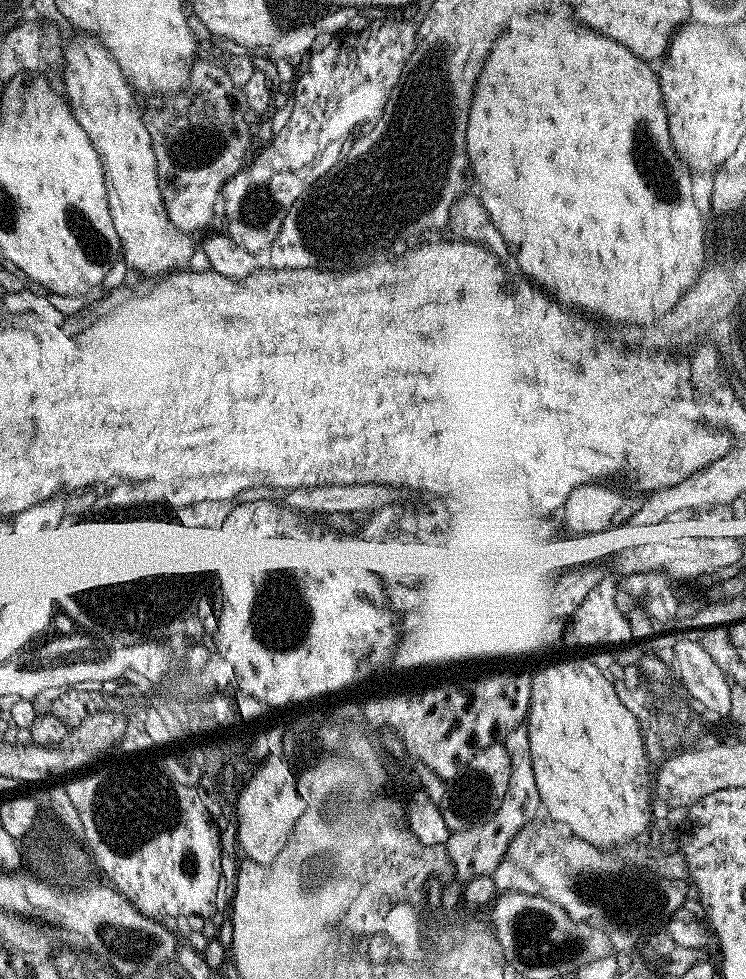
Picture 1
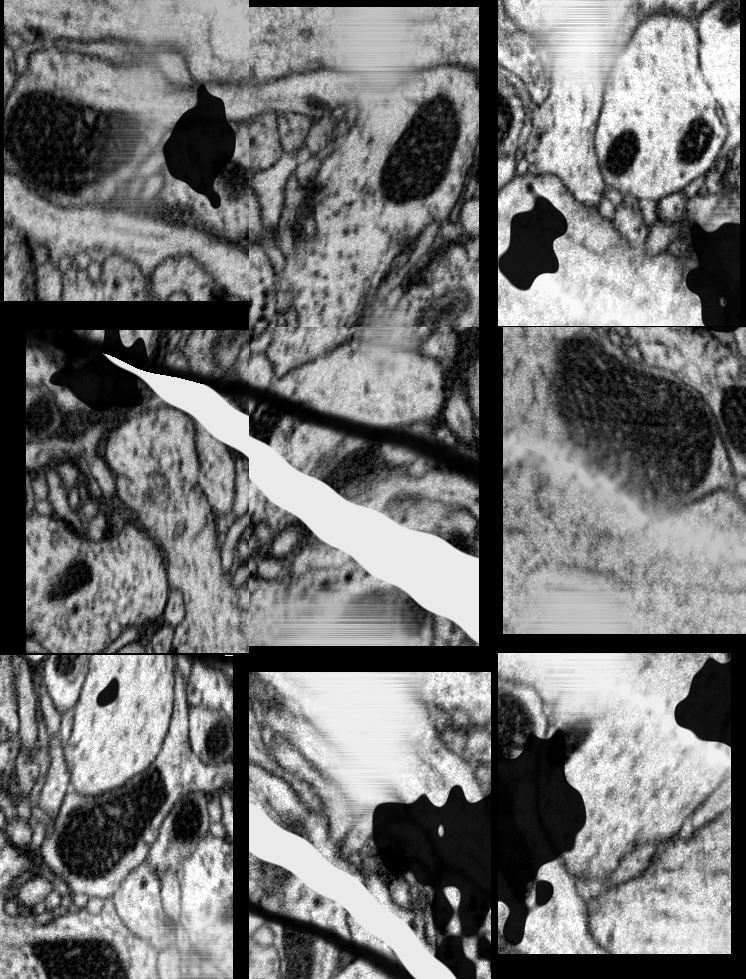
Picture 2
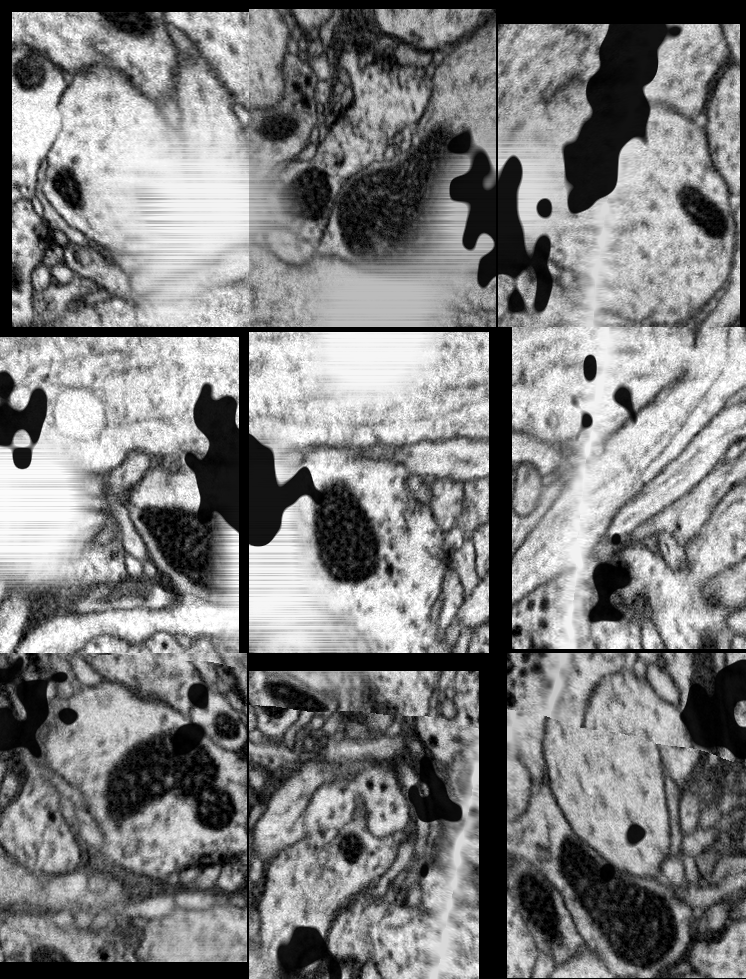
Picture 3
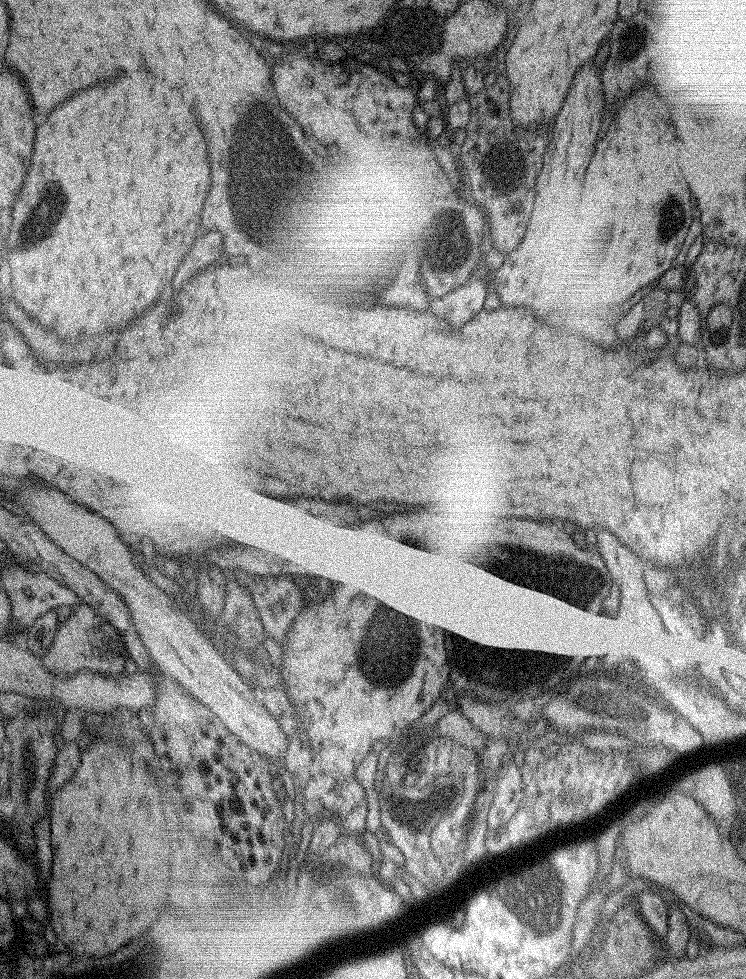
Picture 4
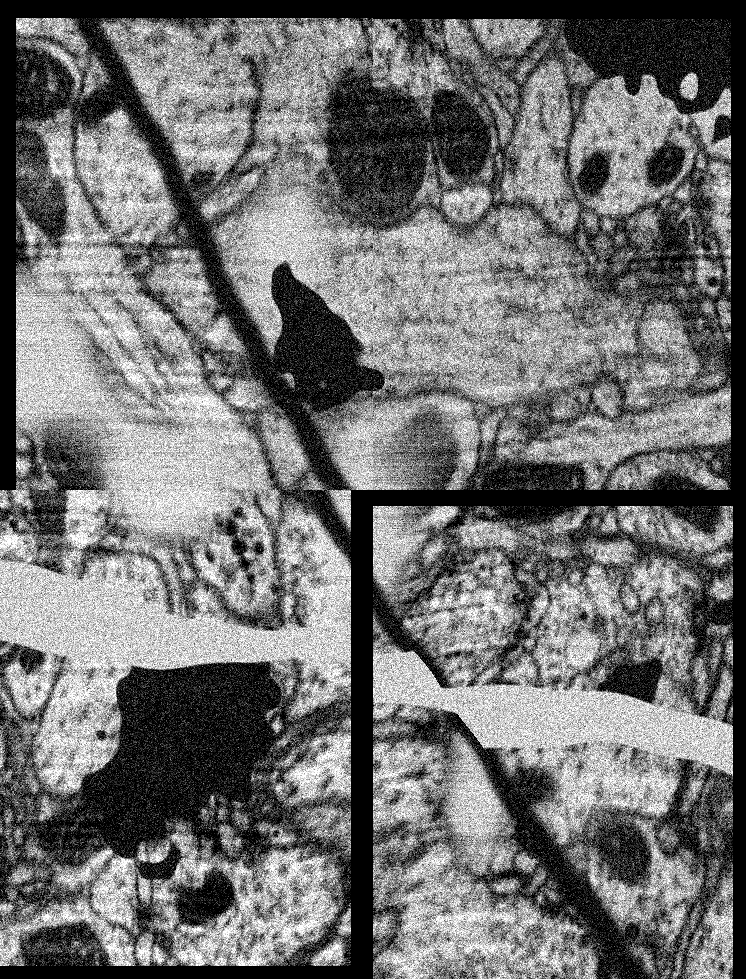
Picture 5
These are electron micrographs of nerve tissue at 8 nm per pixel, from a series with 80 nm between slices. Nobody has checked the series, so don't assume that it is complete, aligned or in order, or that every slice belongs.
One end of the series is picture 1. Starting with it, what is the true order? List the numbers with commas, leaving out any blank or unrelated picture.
1, 4, 3, 2, 5

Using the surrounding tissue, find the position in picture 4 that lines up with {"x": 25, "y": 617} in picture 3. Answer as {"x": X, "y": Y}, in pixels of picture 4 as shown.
{"x": 702, "y": 736}

